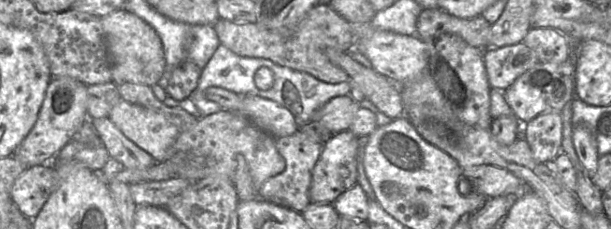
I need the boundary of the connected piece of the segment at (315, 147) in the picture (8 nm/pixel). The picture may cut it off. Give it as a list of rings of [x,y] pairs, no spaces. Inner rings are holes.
[[[299,129],[289,136],[276,138],[276,147],[285,159],[285,169],[280,174],[266,180],[258,189],[257,196],[265,201],[289,208],[296,212],[303,212],[310,204],[309,189],[313,168],[320,157],[323,143],[315,141]]]

